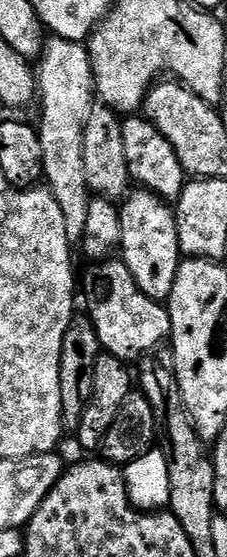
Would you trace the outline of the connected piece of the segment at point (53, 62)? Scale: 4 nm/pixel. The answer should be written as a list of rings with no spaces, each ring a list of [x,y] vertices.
[[[52,36],[43,43],[38,65],[36,79],[42,114],[37,131],[43,149],[42,173],[50,194],[64,215],[68,240],[71,244],[78,244],[83,238],[88,204],[92,197],[84,176],[83,160],[83,124],[93,107],[96,92],[89,49],[79,42]]]

